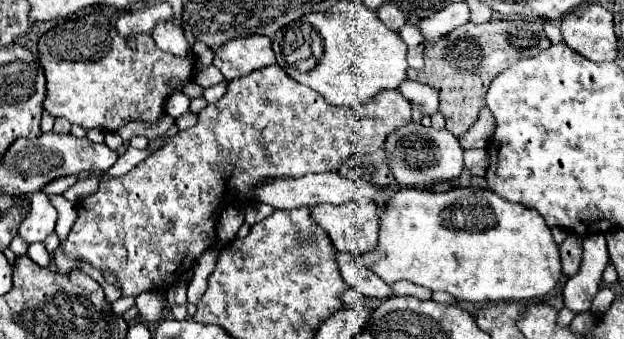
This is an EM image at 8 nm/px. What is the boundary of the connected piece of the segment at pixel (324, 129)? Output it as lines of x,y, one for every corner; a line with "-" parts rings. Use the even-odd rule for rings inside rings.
276,64
266,66
266,68
258,68
256,72
250,72
248,76
236,78
228,82
228,92
214,104
208,104
200,114
198,114
198,124
188,128
188,130
180,130
168,144
164,144
160,150
156,150
154,154
150,154
144,162
140,162
138,166
134,166
126,176
118,176
118,178
108,178
108,176
100,176
100,184
98,190
94,194
90,194
88,198
80,200
76,204
78,210
78,218
68,234
68,240
58,246
58,250
54,252
54,262
58,266
60,274
72,272
76,270
78,260
86,260
92,266
96,266
100,272
110,270
112,274
116,274
118,282
120,282
120,290
122,296
138,296
140,292
150,292
150,290
166,290
170,286
174,286
182,272
186,272
188,268
192,268
194,260
200,258
200,254
204,250
208,250
214,244
214,222
218,222
218,214
222,212
222,208
226,206
226,196
228,196
228,186
230,186
230,200
236,198
236,202
242,202
244,196
248,194
250,188
254,188
258,182
264,182
268,178
276,178
276,176
304,176
308,172
332,172
340,166
342,160
346,160
350,154
362,152
362,154
372,154
378,148
384,146
384,140
400,126
412,122
412,106
410,102
398,92
398,90
386,90
380,92
372,102
364,104
364,106
354,106
354,108
346,108
346,106
332,106
328,104
318,92
314,92
312,88
298,84
296,80
292,80
282,68
278,68

